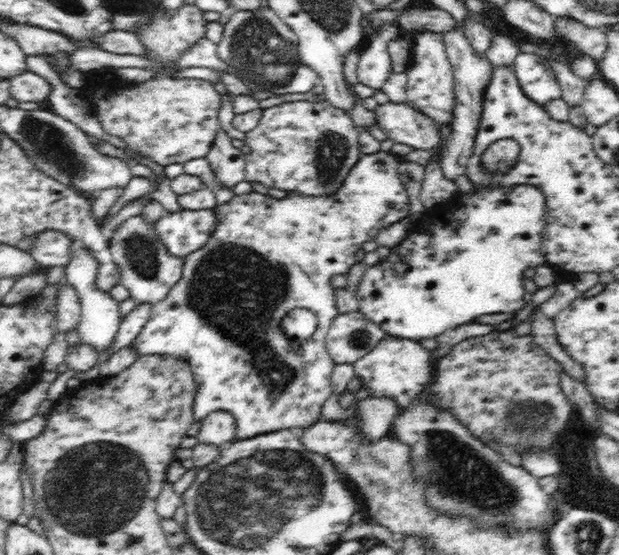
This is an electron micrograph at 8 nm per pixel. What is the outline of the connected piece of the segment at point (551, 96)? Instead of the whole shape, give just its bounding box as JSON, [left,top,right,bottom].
[512,52,560,106]

